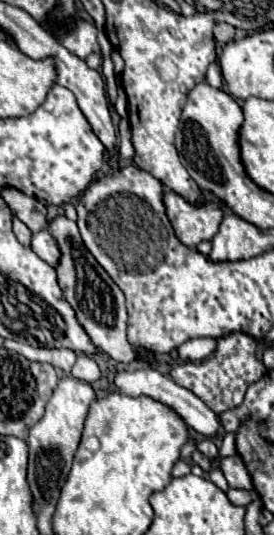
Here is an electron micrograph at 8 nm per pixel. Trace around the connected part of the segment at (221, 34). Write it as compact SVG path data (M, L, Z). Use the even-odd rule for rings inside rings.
M218 23L214 27L214 35L216 35L216 41L230 43L234 39L234 35L236 35L236 29L232 25L228 25L228 23Z

